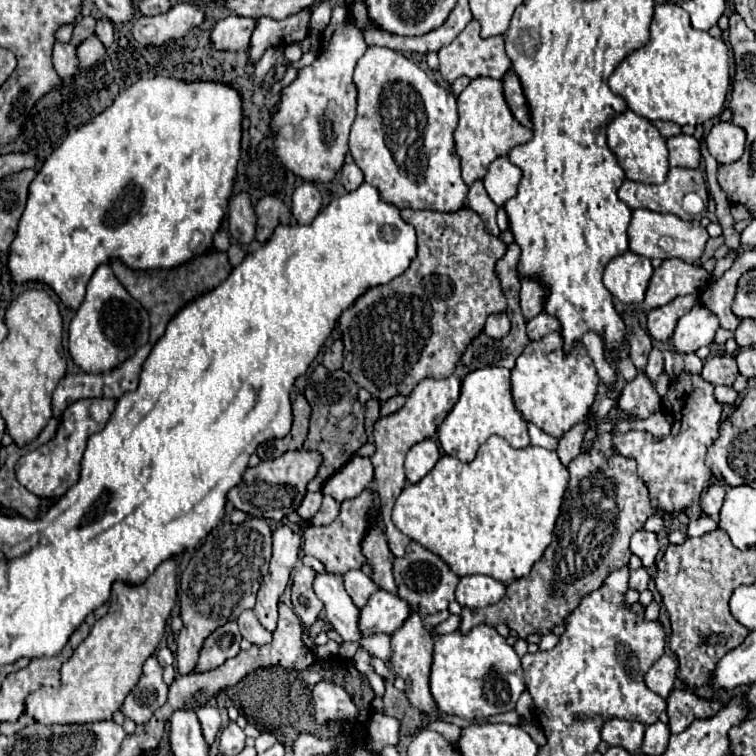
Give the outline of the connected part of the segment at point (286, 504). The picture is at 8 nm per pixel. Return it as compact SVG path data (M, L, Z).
M304 450L284 452L280 458L264 460L254 468L246 468L242 482L230 488L226 498L234 504L234 508L250 516L278 522L298 508L298 502L302 502L306 494L306 484L314 478L320 464L322 456L318 452L304 452Z

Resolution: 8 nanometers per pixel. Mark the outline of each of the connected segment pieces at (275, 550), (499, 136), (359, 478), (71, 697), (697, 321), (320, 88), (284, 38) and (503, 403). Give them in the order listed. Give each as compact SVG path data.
M280 526L274 530L269 574L262 578L260 590L258 590L258 600L254 606L254 612L260 620L260 624L270 632L276 628L278 598L282 596L282 592L288 586L290 572L298 560L298 548L300 548L300 536L292 528Z
M494 78L472 80L470 86L458 96L458 114L460 122L454 130L454 142L462 158L462 178L468 186L476 180L482 180L488 166L498 156L506 156L514 146L526 144L532 138L532 130L514 120L502 94L502 82Z
M352 456L342 470L328 478L322 486L322 494L332 496L336 502L356 498L362 490L370 486L370 458Z
M176 558L164 560L156 570L156 574L148 576L140 586L132 586L126 582L112 584L110 610L106 616L96 620L94 628L86 636L86 640L74 650L74 654L60 668L60 686L58 688L42 688L26 698L26 712L32 714L34 720L42 724L82 724L82 722L98 722L110 720L110 716L120 710L126 694L136 686L142 666L148 656L154 654L156 646L164 638L166 620L176 602Z
M696 304L690 312L686 312L678 320L672 342L680 352L690 354L690 352L696 352L700 346L712 344L718 328L720 328L718 316L710 312L706 306Z
M344 4L334 8L334 18L322 36L322 48L316 60L310 66L298 68L296 80L280 90L280 102L270 118L270 128L276 134L274 148L280 162L296 176L324 184L334 180L348 152L348 132L356 118L358 98L352 74L358 58L366 52L362 32L350 20Z
M302 10L302 14L294 14L284 20L272 20L272 18L260 18L256 22L256 28L250 38L248 48L248 64L256 64L260 56L266 52L266 48L278 44L292 44L308 36L308 24L310 24L310 12Z
M490 366L470 372L462 382L462 390L456 406L450 410L450 414L444 418L444 422L438 428L438 440L442 450L448 456L456 456L462 462L472 462L480 444L492 434L502 436L512 448L524 448L530 444L526 432L526 420L518 414L512 400L510 370L500 366Z

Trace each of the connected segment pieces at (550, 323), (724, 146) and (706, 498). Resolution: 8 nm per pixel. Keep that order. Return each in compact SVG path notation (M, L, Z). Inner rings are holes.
M538 314L536 318L532 318L528 324L526 324L526 332L528 332L528 338L530 340L540 340L544 338L546 334L550 332L556 332L560 330L560 322L554 318L554 316L548 316L548 314Z
M718 122L708 132L706 146L718 164L730 164L742 156L744 140L746 132L740 126L732 122Z
M710 484L700 496L700 508L714 520L718 518L722 502L724 502L724 486L720 484Z

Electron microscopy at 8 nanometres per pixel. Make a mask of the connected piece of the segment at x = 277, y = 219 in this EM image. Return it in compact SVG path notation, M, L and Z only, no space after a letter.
M264 196L256 204L256 216L258 216L256 240L262 244L272 236L278 224L292 224L292 212L288 210L288 206L282 200L274 196Z

